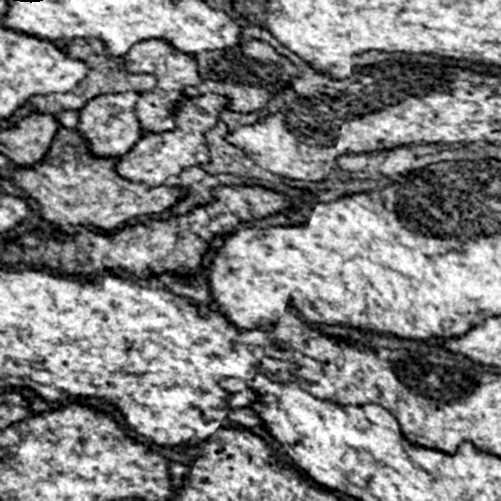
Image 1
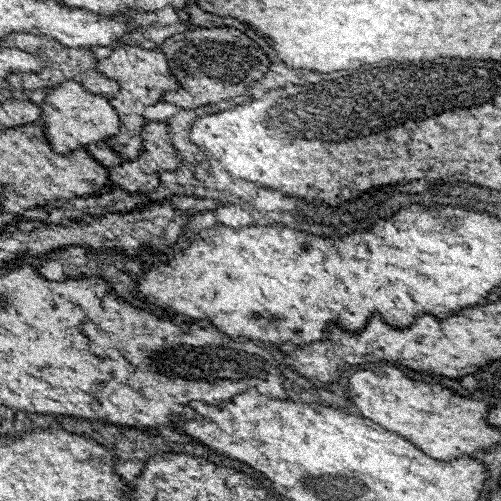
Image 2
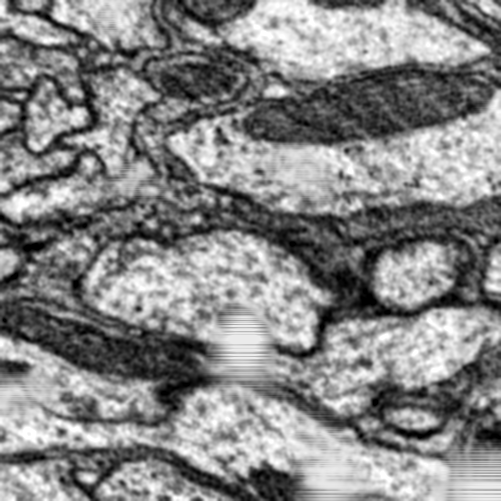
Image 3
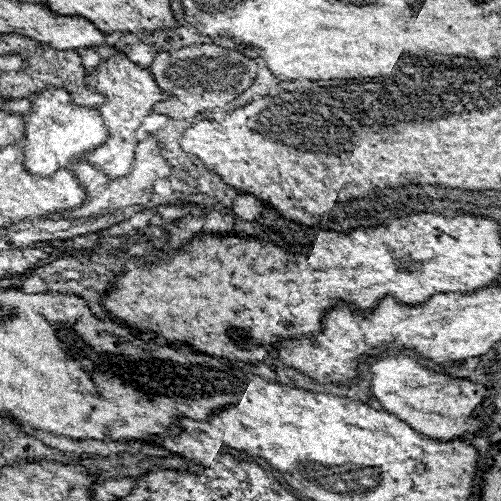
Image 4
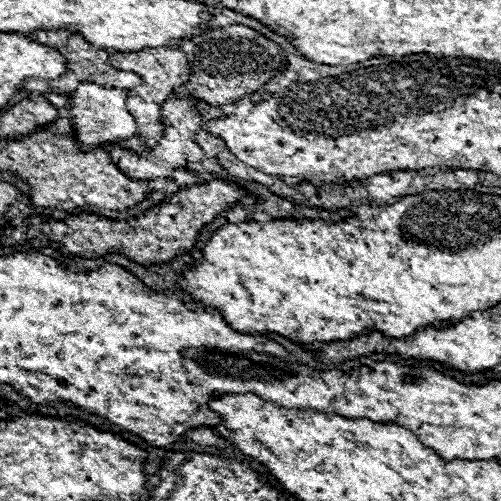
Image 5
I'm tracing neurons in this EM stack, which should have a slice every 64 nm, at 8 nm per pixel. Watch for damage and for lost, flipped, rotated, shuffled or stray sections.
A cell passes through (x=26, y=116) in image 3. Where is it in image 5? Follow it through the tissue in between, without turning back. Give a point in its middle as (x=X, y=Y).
(x=99, y=116)

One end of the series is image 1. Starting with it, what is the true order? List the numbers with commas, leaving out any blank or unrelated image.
1, 5, 2, 4, 3

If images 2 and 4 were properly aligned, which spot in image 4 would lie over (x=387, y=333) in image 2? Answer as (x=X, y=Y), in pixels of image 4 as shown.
(x=399, y=317)

